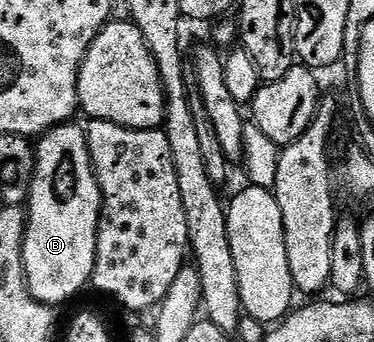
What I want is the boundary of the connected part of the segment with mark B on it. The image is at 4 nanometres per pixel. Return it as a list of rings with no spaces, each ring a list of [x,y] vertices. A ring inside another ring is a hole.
[[[65,124],[49,130],[35,143],[36,178],[28,193],[28,227],[24,233],[24,275],[28,290],[47,306],[60,308],[92,281],[96,263],[96,229],[100,223],[100,185],[92,170],[88,135],[83,125]]]

